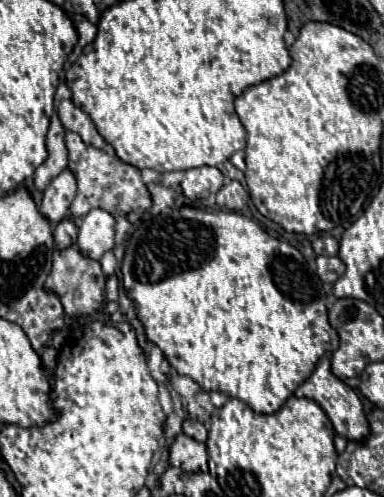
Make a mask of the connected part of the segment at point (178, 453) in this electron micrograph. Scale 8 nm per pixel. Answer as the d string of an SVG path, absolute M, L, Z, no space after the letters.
M177 434L169 446L169 464L185 472L207 472L207 446L187 434Z

